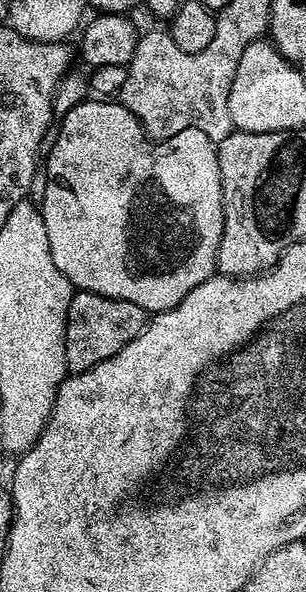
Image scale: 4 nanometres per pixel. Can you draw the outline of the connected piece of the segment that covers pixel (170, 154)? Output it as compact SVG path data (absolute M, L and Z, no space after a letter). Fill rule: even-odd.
M88 99L81 102L77 107L73 107L73 111L69 111L58 122L59 138L50 145L45 153L45 169L47 165L47 186L43 189L43 201L41 200L41 212L45 219L45 231L49 231L49 251L53 255L53 263L57 263L57 271L61 271L61 275L65 275L71 280L72 286L76 290L85 293L96 293L97 295L105 295L113 299L125 299L129 303L137 303L137 307L147 310L148 314L163 313L167 309L177 307L177 303L181 303L181 299L185 299L185 295L189 295L189 291L193 291L193 287L197 287L201 283L205 283L216 272L217 262L219 259L219 244L221 243L221 235L223 234L223 192L221 191L221 167L219 166L219 151L216 142L209 139L209 135L205 135L205 131L197 131L196 129L186 129L177 135L173 135L167 141L156 143L152 138L143 132L143 125L129 112L123 105L119 104L115 99Z

